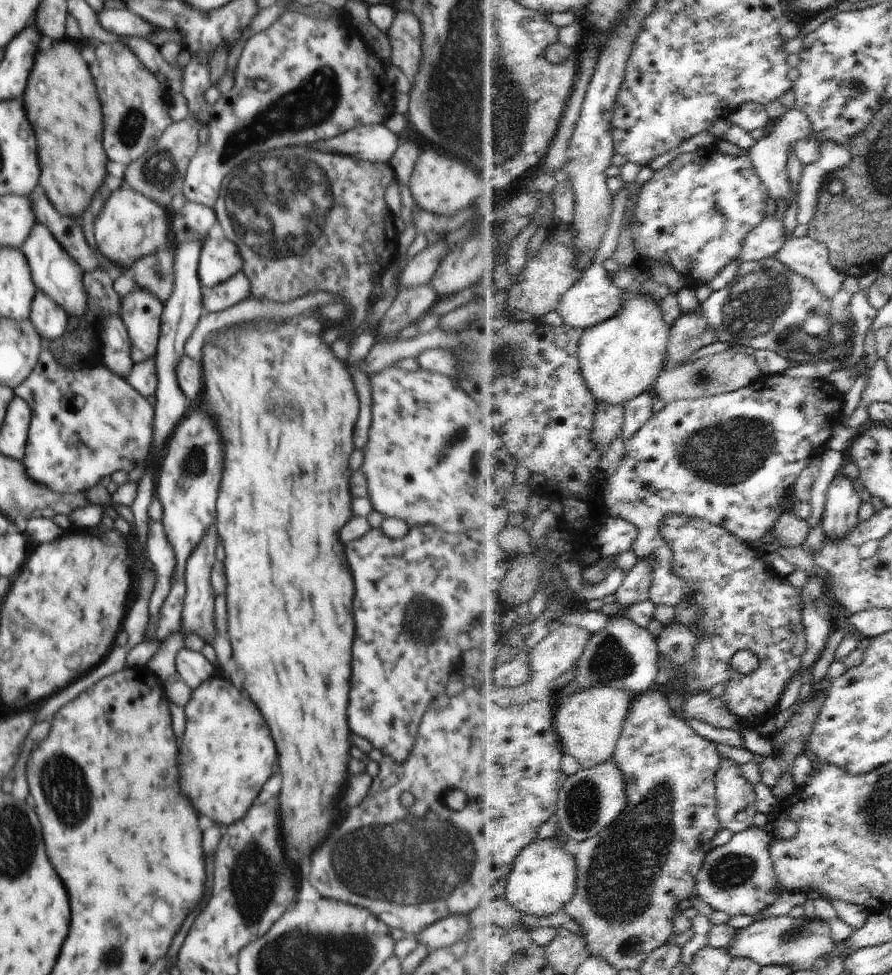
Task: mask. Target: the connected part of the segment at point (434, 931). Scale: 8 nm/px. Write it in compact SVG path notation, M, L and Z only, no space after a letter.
M451 915L434 922L416 936L418 944L425 945L428 950L447 948L466 937L471 925L466 915Z

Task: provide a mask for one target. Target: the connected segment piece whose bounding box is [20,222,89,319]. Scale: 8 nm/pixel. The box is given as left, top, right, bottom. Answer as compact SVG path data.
M36 222L29 238L21 247L26 258L33 286L37 291L46 294L61 310L70 317L80 319L89 310L89 294L85 290L82 268L60 247L48 228Z

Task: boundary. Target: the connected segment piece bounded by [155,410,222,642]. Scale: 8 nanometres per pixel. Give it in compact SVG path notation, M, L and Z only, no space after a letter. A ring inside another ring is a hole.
M202 410L188 414L176 426L168 439L158 464L155 497L161 503L163 516L160 519L167 542L175 557L174 573L171 576L170 593L161 606L156 641L179 631L183 601L185 598L185 575L189 557L202 543L208 528L216 518L216 494L222 474L222 442L214 430L210 418Z

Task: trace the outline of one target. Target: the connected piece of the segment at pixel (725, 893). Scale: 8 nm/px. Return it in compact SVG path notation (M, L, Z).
M754 826L742 833L736 833L734 839L722 847L712 848L702 868L701 874L697 877L697 892L701 899L710 904L716 911L727 913L730 917L738 915L756 916L770 909L778 898L784 893L778 891L779 877L771 856L773 836L769 831Z

